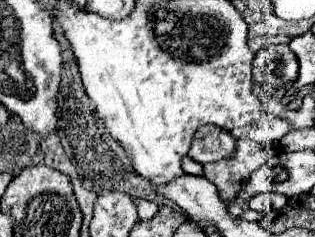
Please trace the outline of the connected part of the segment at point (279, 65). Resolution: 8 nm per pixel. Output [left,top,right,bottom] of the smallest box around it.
[252,45,298,93]

